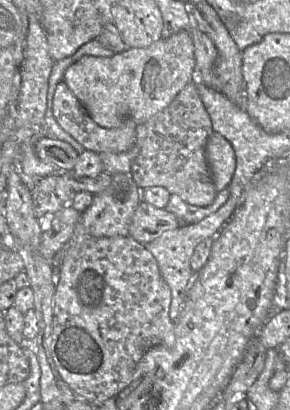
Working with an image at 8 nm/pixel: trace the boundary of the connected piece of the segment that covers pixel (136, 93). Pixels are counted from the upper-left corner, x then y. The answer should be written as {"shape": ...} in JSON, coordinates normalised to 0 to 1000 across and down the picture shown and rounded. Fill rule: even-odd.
{"shape":[[[631,73],[579,93],[555,93],[510,115],[441,115],[383,139],[286,137],[231,166],[221,198],[328,300],[359,312],[400,312],[434,288],[455,288],[469,302],[500,302],[524,283],[576,261],[648,202],[666,200],[669,168],[662,88],[652,73]]]}

